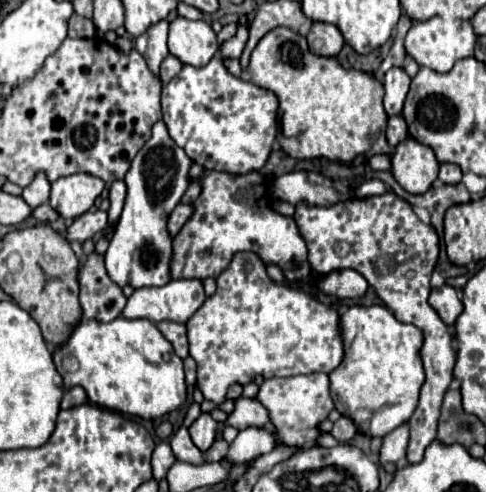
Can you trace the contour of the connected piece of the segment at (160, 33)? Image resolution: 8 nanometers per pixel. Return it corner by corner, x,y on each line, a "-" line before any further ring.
166,21
152,25
142,37
134,39
136,49
144,55
154,77
160,77
160,63
170,55
166,39
168,39
168,23

